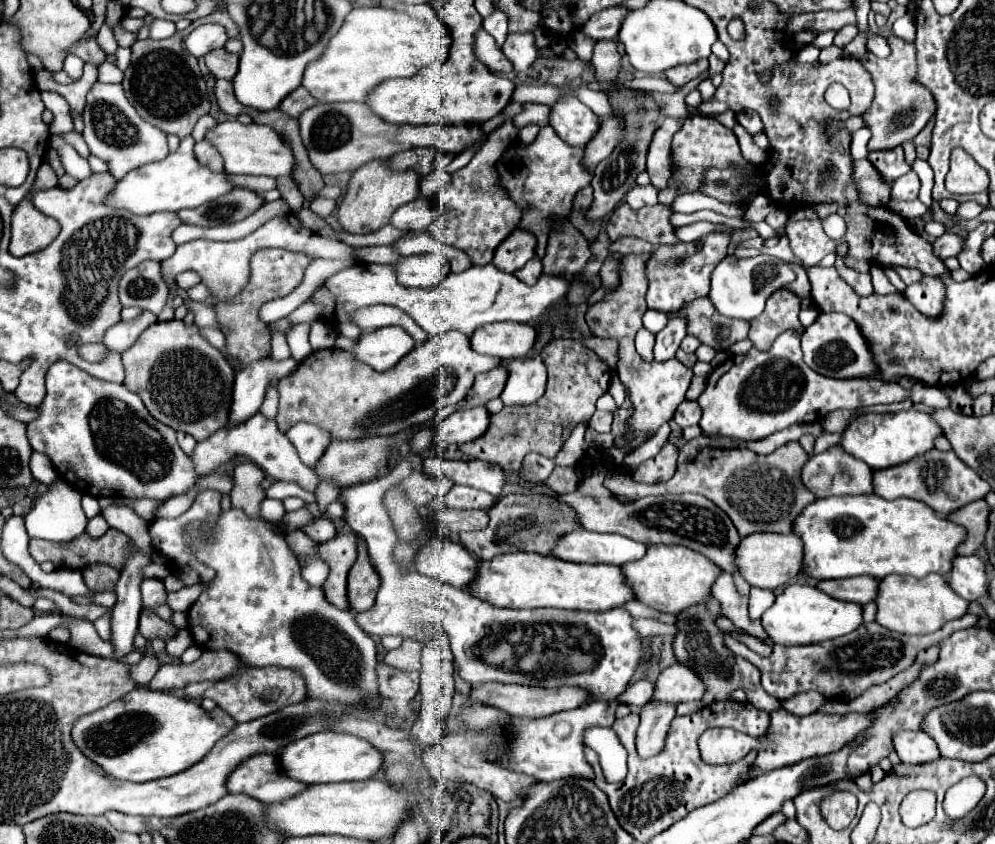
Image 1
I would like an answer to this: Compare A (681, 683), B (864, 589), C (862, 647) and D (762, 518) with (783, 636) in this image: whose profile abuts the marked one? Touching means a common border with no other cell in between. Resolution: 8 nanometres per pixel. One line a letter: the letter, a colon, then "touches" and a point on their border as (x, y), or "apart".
A: apart
B: touches (835, 597)
C: touches (820, 641)
D: apart

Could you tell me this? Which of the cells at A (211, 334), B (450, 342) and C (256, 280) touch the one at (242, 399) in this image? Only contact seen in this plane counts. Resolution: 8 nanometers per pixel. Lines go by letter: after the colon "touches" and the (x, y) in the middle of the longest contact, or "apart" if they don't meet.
A: apart
B: touches (290, 373)
C: touches (253, 362)

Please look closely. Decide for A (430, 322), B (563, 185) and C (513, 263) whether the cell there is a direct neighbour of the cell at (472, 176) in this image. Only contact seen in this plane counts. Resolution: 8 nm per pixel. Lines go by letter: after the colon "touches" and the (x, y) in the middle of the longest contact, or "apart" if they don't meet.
A: touches (481, 264)
B: touches (504, 188)
C: touches (500, 243)

